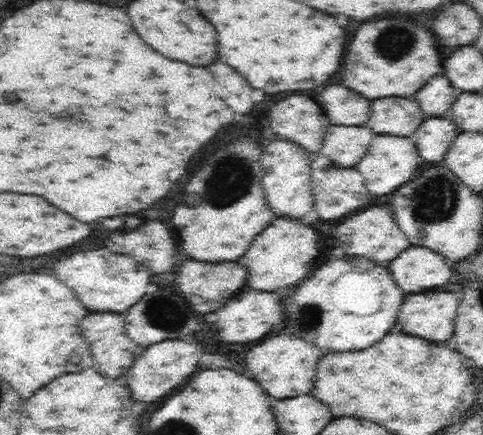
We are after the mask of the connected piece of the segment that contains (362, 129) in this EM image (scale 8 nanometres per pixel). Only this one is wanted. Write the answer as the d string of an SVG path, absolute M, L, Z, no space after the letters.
M332 125L323 136L318 154L330 157L335 164L354 167L365 155L374 133L370 125Z

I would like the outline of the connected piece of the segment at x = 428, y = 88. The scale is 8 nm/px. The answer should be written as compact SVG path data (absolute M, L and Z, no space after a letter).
M445 74L434 75L425 82L414 94L426 116L434 114L449 114L458 93L461 90L455 87Z

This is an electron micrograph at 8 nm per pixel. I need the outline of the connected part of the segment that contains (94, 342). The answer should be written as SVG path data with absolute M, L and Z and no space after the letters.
M114 311L88 312L80 320L80 328L82 328L82 334L86 336L86 340L90 344L94 366L102 374L108 374L108 376L120 376L122 374L122 378L124 378L134 359L144 350L144 347L127 335L123 313Z

